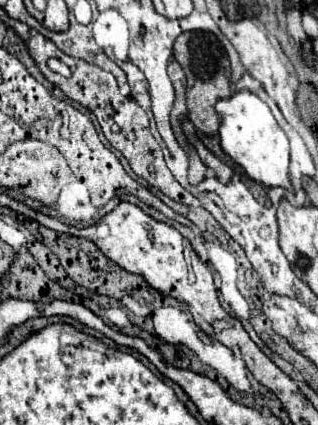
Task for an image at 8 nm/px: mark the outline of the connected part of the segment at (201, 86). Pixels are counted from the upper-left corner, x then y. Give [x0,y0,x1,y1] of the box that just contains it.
[174,31,230,135]

